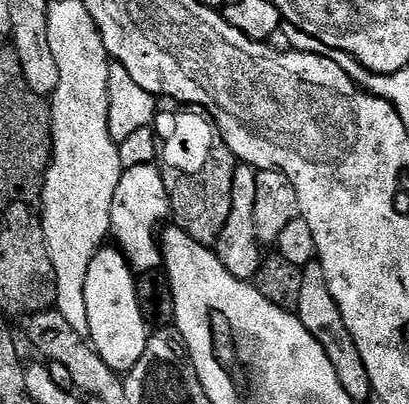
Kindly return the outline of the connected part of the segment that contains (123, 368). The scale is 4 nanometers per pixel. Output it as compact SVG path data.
M117 248L98 250L92 264L88 264L88 280L84 280L84 304L88 304L90 329L88 341L100 360L123 376L136 368L136 360L140 360L148 337L148 327L136 296L137 287L135 271Z

